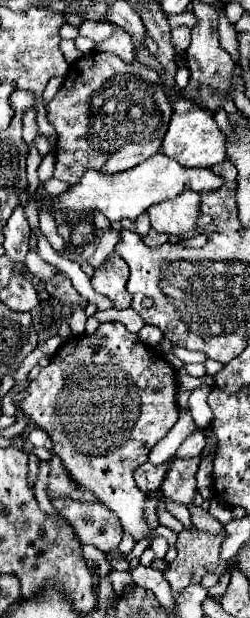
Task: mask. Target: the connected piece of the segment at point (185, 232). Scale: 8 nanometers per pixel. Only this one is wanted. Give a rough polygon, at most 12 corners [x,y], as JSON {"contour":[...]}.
{"contour":[[199,193],[147,209],[159,233],[193,237]]}

